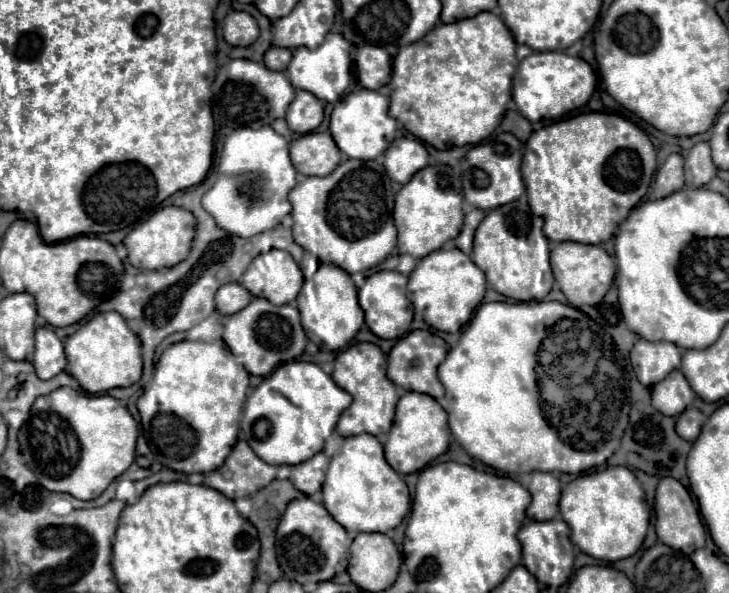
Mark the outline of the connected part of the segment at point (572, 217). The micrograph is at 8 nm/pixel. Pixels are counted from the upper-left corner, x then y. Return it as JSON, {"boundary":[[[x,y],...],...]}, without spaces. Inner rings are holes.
{"boundary":[[[598,111],[582,112],[532,132],[522,160],[528,204],[534,216],[544,218],[546,238],[552,242],[572,240],[580,244],[602,244],[610,240],[616,226],[646,194],[656,169],[656,150],[648,136],[630,120]],[[622,148],[630,148],[638,154],[638,170],[644,177],[642,186],[630,192],[610,188],[602,174],[606,160]]]}

